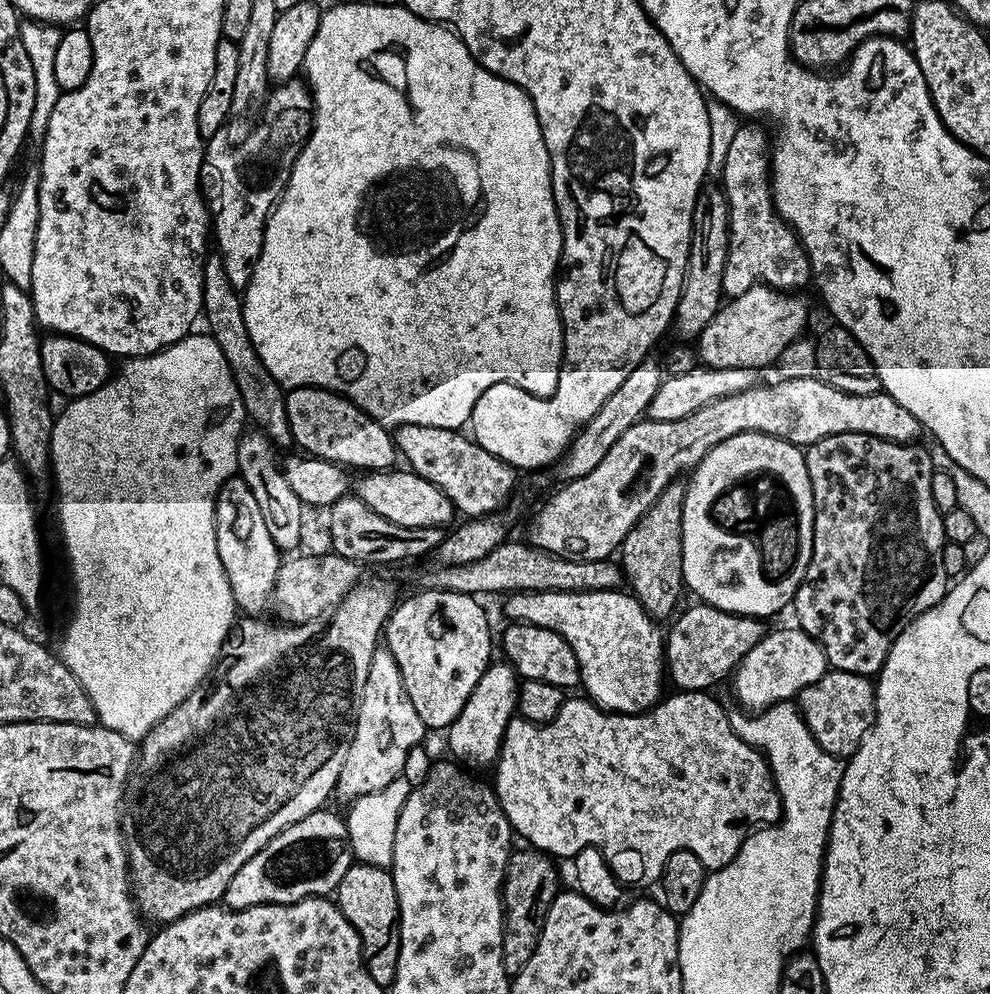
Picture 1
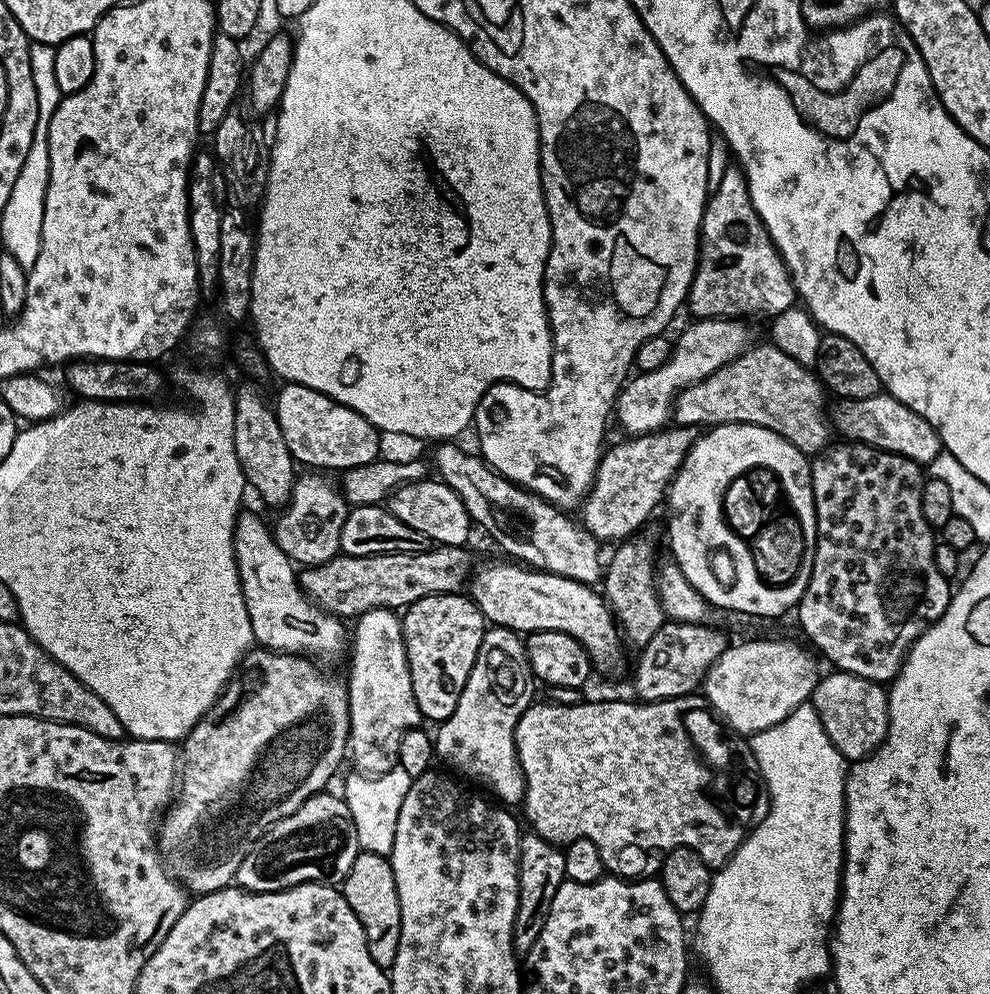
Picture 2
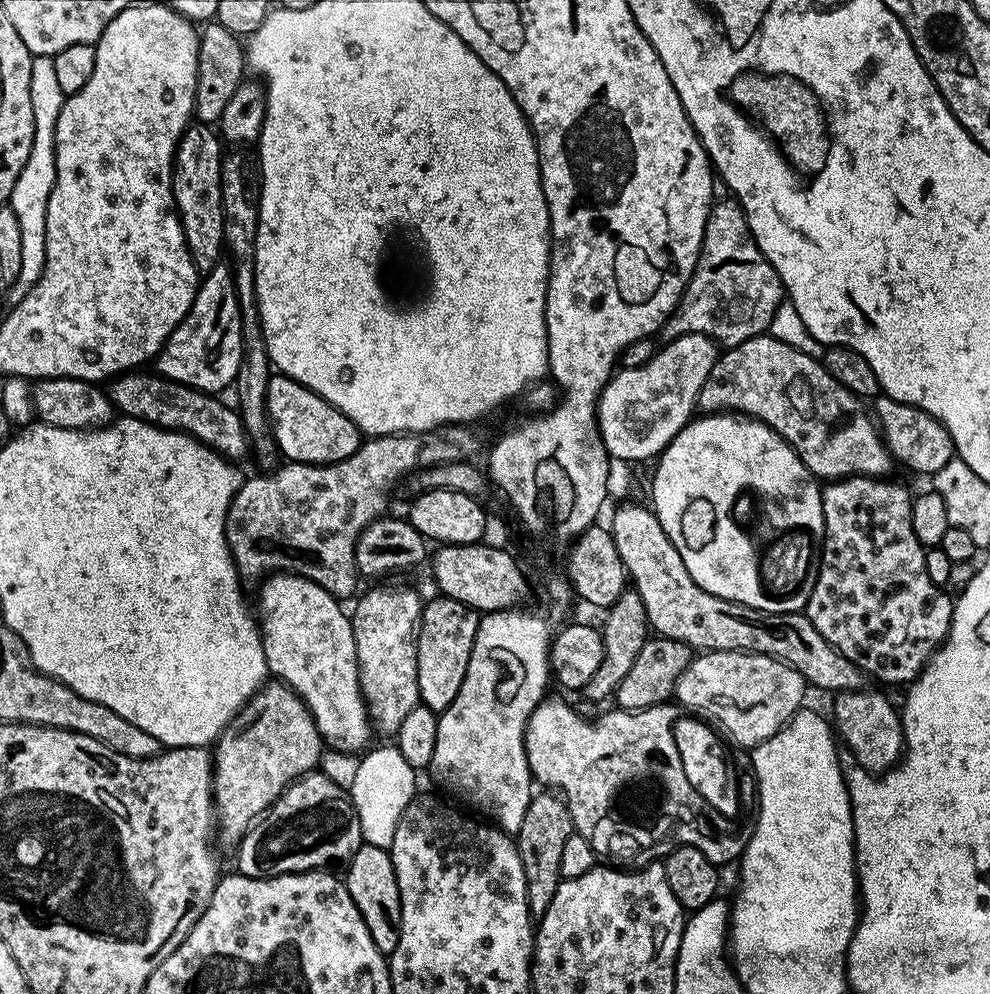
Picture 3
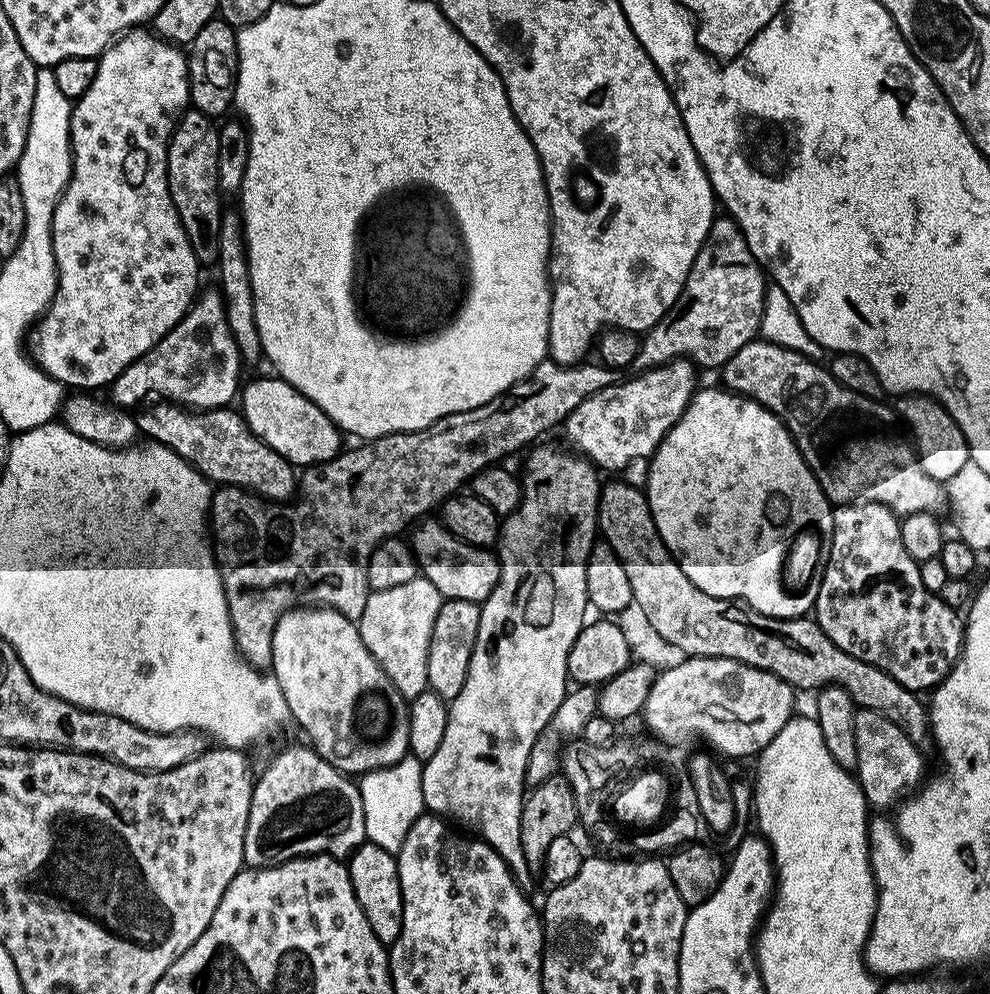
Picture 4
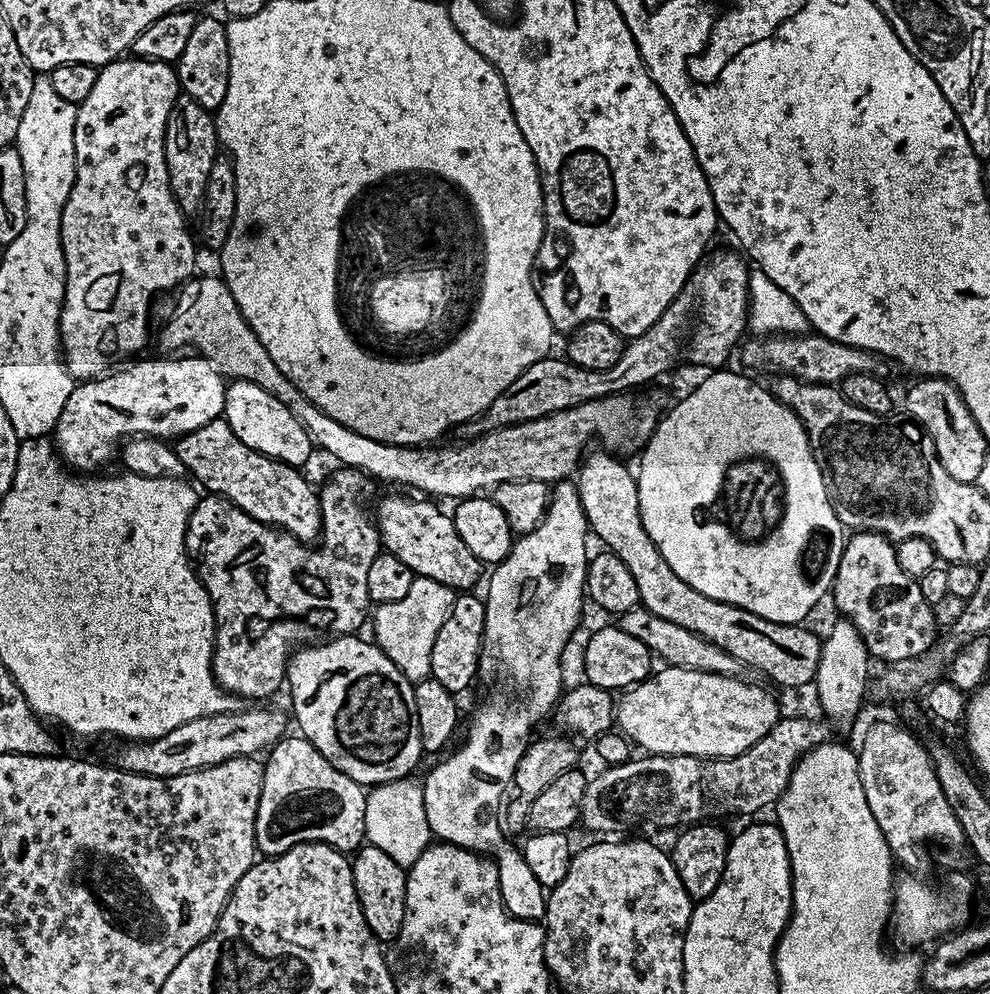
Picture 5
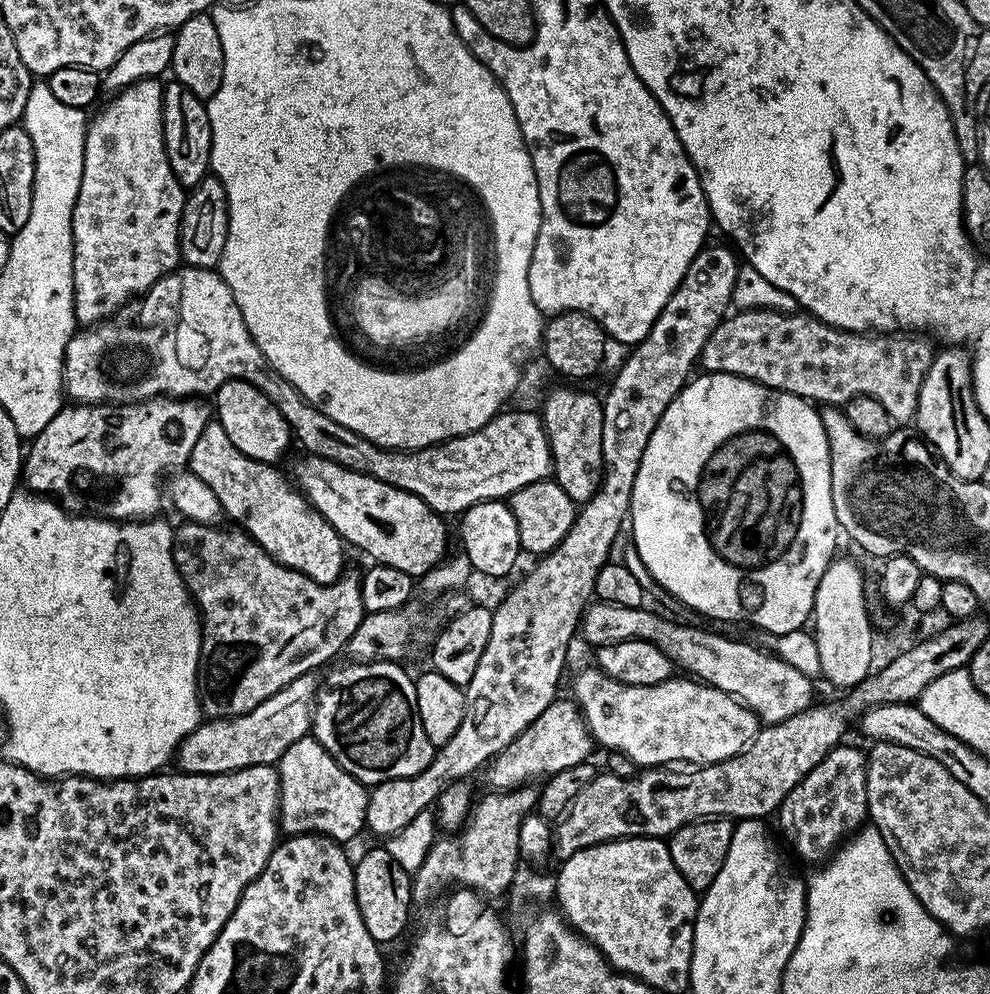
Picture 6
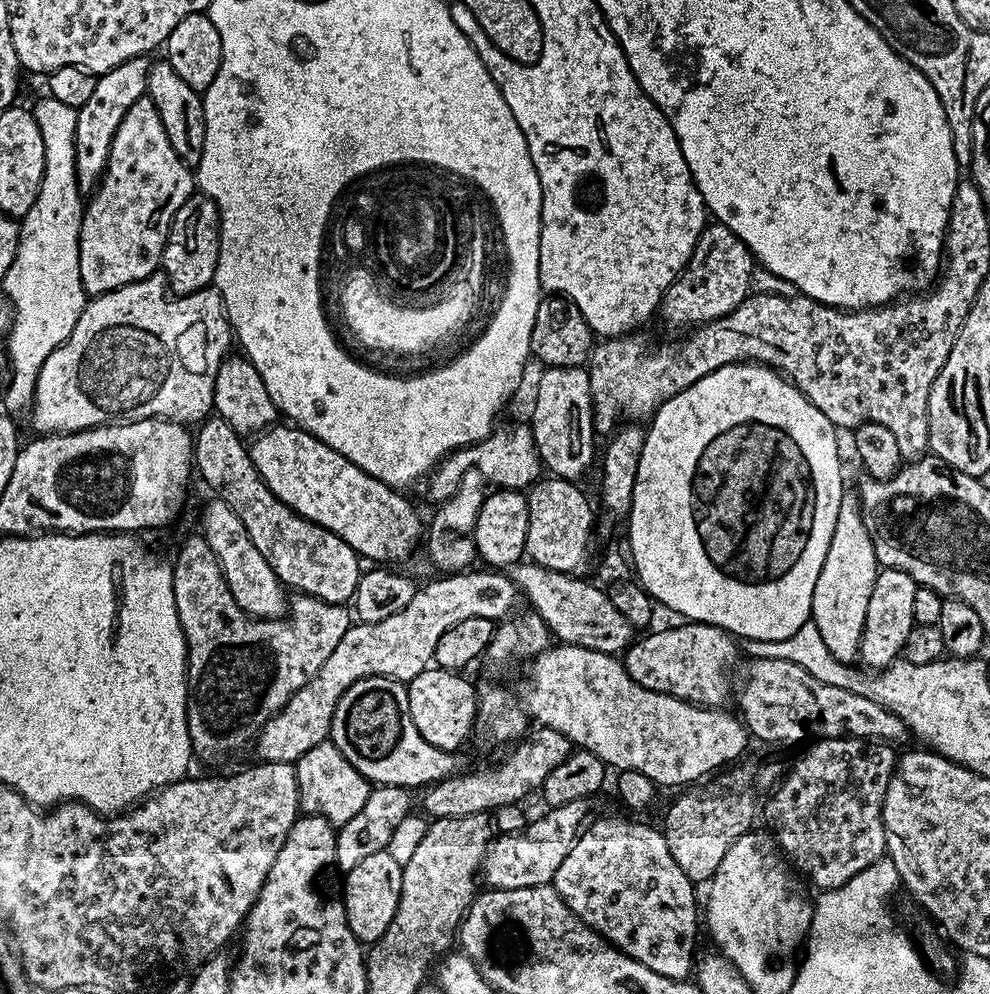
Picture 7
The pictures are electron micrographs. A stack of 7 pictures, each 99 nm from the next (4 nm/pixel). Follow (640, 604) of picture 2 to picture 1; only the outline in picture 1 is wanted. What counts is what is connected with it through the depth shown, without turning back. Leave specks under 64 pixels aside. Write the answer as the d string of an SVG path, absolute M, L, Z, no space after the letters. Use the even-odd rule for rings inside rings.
M680 478L671 480L666 490L658 494L650 510L646 510L646 514L638 518L618 549L622 576L626 584L629 584L627 587L631 595L636 597L636 601L657 622L664 622L664 619L667 621L677 611L680 591L683 593L686 588L682 570L682 510L685 498L685 481Z

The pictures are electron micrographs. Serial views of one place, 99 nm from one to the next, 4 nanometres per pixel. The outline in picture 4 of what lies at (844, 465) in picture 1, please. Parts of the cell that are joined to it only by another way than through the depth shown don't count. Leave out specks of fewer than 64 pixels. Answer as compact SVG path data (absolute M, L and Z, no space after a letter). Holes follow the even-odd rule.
M842 504L833 511L830 558L826 562L823 572L820 573L819 584L814 589L816 594L814 619L816 625L826 634L826 638L830 638L830 642L834 642L834 646L838 646L838 650L846 650L846 654L850 654L862 662L870 662L870 666L878 666L878 670L886 670L886 674L890 674L890 678L902 682L902 686L906 686L906 690L924 694L924 691L927 693L929 690L935 689L936 685L947 678L950 670L956 667L956 660L964 648L965 621L961 617L960 620L956 617L959 616L957 609L948 606L939 594L926 590L926 586L922 586L919 563L914 558L910 558L910 553L906 551L906 545L902 542L900 521L901 517L881 504Z

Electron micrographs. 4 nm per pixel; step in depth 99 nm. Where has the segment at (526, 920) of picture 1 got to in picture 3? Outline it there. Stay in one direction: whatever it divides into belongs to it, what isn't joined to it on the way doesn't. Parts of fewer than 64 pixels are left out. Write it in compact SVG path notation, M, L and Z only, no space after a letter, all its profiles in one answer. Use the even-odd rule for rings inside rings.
M540 791L533 795L532 801L526 806L522 826L514 834L526 874L526 902L536 922L543 918L546 910L550 910L550 902L554 902L554 894L558 894L562 879L562 850L565 849L566 840L574 833L574 817L568 809L568 801L555 791Z

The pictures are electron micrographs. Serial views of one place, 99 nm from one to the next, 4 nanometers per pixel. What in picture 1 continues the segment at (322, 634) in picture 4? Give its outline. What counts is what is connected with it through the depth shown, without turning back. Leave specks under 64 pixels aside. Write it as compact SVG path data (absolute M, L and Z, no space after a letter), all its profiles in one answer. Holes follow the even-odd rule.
M242 479L227 480L220 487L216 496L216 537L218 558L222 558L222 570L226 570L237 609L245 617L259 617L272 599L282 553L274 546L274 538L270 538L270 530L266 530L266 521L262 519L262 509Z

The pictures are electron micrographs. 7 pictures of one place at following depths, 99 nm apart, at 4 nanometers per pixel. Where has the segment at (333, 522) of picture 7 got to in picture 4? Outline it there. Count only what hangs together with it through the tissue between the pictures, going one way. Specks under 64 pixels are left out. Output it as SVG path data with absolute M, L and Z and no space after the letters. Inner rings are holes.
M432 519L417 523L416 533L410 536L419 575L430 578L430 582L438 586L445 600L465 600L480 604L500 580L500 561L497 553L487 547L459 540L439 519Z

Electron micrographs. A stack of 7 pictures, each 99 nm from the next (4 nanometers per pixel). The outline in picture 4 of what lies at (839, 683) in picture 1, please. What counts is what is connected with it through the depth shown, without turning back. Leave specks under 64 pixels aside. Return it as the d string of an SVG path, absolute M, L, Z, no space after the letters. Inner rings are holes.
M859 709L854 718L854 738L858 742L858 766L854 775L860 781L860 789L864 791L864 799L873 809L888 807L891 809L901 797L911 793L925 779L925 757L920 749L914 746L914 742L910 742L910 738L906 738L906 734L902 734L902 730L898 730L898 726L894 726L894 722L890 722L890 718L878 714L874 710Z

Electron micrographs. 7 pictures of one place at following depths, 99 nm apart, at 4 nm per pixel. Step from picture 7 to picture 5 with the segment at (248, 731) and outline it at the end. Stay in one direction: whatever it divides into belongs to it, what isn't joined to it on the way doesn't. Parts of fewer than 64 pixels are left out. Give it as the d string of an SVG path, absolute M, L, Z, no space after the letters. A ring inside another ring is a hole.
M340 466L335 470L337 472L324 485L319 485L318 488L320 498L320 534L318 537L320 560L308 560L309 545L307 543L297 540L295 536L291 536L288 532L282 532L280 529L272 527L271 524L263 524L254 518L250 518L250 514L246 514L238 506L234 506L234 502L230 502L224 496L201 495L197 499L194 510L188 519L184 550L187 552L189 560L192 561L192 567L196 569L196 575L200 577L202 586L208 591L208 597L212 603L214 618L216 619L216 643L212 650L212 673L216 675L216 682L221 688L235 694L237 697L243 698L245 696L248 702L264 702L267 701L264 700L267 696L274 695L279 688L281 691L286 680L288 661L297 646L303 645L305 642L315 641L319 637L316 636L319 632L328 632L324 634L359 633L361 631L359 628L363 624L365 627L366 621L369 619L370 601L366 590L366 578L370 574L370 566L374 563L374 558L382 550L379 527L374 523L370 512L370 517L368 517L368 512L364 509L364 503L372 496L372 485L374 484L367 473L360 472L357 468Z

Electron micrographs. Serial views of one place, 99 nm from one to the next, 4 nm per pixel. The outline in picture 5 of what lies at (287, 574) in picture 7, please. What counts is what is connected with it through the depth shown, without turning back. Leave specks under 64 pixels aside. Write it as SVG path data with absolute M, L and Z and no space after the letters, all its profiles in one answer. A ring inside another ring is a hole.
M222 418L206 422L206 426L179 437L174 447L178 458L182 458L185 473L201 489L204 487L205 493L226 497L250 514L250 518L271 524L301 542L312 542L319 537L320 498L314 484L312 488L301 469L250 450Z

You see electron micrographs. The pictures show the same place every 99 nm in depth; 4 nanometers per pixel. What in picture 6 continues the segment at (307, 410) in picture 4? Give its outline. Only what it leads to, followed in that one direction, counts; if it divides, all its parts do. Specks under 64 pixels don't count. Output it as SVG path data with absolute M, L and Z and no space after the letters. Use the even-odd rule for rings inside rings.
M245 380L226 382L214 393L214 400L215 419L222 426L222 430L226 430L230 442L234 442L238 450L242 450L242 454L264 464L275 465L276 459L288 447L293 447L294 437L288 429L286 418L282 418L282 414L278 414L278 406L274 406L274 402L270 402L270 398L266 398L266 394L262 394L262 390L258 390L250 382Z

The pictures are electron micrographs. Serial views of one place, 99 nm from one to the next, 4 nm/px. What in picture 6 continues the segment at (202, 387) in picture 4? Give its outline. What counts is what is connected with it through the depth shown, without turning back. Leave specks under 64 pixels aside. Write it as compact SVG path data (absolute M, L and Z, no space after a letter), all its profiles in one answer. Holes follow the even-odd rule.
M155 396L152 400L145 400L138 404L76 404L60 409L54 418L46 425L42 434L31 437L26 455L22 460L22 480L33 493L43 494L49 498L55 498L62 505L65 512L73 514L95 514L101 518L127 522L141 518L152 518L157 515L160 508L160 496L162 500L162 481L166 474L173 470L180 470L191 461L192 451L202 434L202 430L210 422L210 408L196 398L177 398L175 396Z

